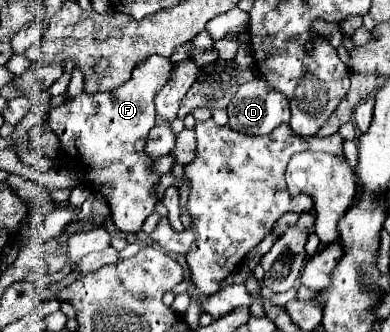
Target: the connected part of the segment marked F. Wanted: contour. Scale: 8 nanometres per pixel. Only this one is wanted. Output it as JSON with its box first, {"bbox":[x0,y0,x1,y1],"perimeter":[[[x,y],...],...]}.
{"bbox":[50,56,172,234],"perimeter":[[[150,56],[120,88],[98,94],[82,92],[50,110],[50,128],[60,138],[66,162],[88,190],[106,196],[112,222],[126,234],[140,232],[144,220],[154,212],[158,202],[152,194],[158,176],[152,174],[154,160],[144,152],[144,144],[156,122],[154,96],[168,82],[170,72],[172,64],[168,58]]]}

